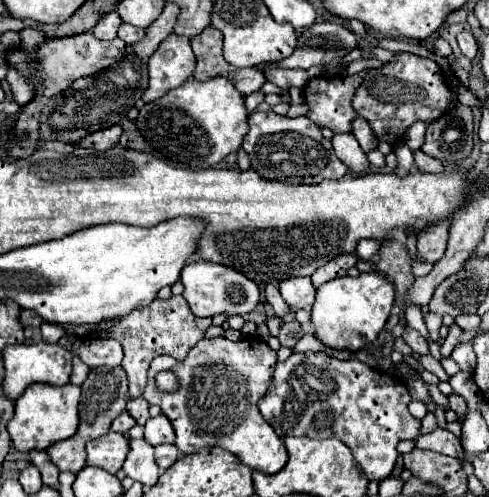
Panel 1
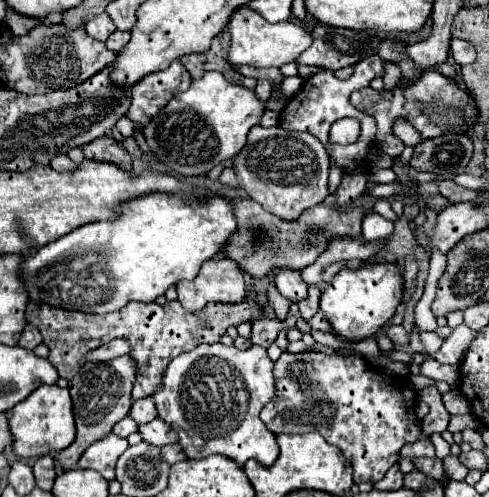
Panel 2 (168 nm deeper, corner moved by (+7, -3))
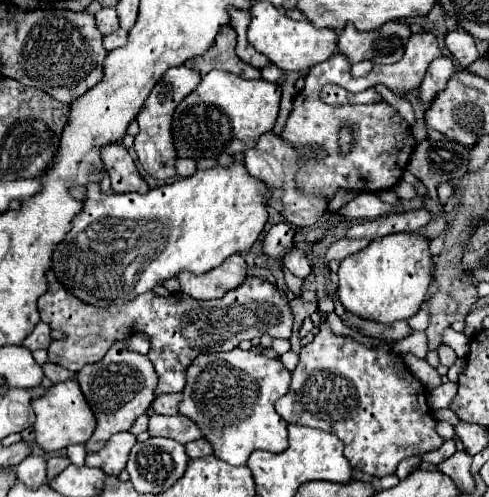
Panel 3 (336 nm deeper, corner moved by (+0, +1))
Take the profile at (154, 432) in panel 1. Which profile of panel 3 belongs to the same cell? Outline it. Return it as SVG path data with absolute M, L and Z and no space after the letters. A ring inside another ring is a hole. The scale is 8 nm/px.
M150 415L150 427L148 427L150 435L154 437L170 437L178 443L188 443L188 441L196 441L202 437L200 429L196 427L196 423L192 423L190 419L182 419L180 415L176 417L166 417L166 415Z

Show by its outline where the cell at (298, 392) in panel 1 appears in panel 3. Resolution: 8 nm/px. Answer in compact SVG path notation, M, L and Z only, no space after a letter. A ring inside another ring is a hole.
M328 325L312 343L302 345L290 391L274 407L286 423L334 433L344 443L350 465L372 477L392 475L402 459L434 451L444 443L436 433L426 389L406 369L402 357L398 367L388 347L364 347L350 337L334 335Z

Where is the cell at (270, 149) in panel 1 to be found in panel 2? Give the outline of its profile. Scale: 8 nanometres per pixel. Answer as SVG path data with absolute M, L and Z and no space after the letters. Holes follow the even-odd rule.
M257 125L249 131L247 145L233 159L233 169L241 189L279 219L299 219L303 211L323 203L329 195L329 155L321 141L309 133L287 131L279 125L267 129Z

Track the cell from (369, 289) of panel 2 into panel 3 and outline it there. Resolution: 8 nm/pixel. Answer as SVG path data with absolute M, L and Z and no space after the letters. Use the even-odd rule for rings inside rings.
M386 235L384 239L372 241L366 249L346 257L338 269L338 299L344 309L360 319L376 323L394 323L398 319L412 317L426 299L426 289L432 281L432 255L428 241L422 235Z

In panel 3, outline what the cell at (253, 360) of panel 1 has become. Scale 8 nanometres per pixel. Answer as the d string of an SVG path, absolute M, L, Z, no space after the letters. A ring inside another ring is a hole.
M232 349L226 353L212 353L212 355L198 355L188 371L186 371L186 387L182 391L182 401L178 405L178 413L192 419L204 439L212 445L214 455L224 459L230 465L246 465L248 457L256 449L264 449L270 453L282 453L288 447L288 433L286 421L274 411L274 401L286 395L290 387L290 371L280 363L280 359L270 359L256 351L242 351Z

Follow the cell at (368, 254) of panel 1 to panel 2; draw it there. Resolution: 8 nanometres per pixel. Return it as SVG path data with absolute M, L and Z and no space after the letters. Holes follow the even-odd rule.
M367 213L363 219L363 237L367 241L377 241L385 239L393 233L393 221L385 219L379 213Z

